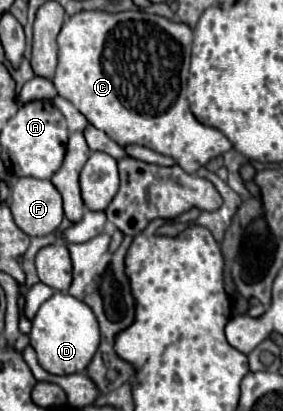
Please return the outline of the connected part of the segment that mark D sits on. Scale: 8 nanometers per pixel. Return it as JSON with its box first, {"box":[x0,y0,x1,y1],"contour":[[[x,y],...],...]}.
{"box":[31,292,99,374],"contour":[[[55,292],[45,300],[33,318],[31,346],[37,352],[41,366],[51,374],[75,374],[89,366],[99,346],[99,326],[93,310],[69,292]]]}

